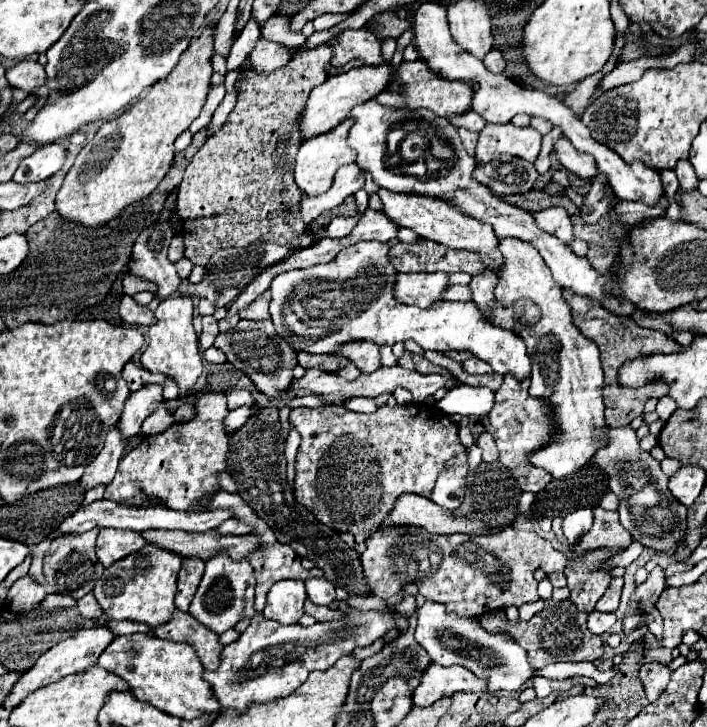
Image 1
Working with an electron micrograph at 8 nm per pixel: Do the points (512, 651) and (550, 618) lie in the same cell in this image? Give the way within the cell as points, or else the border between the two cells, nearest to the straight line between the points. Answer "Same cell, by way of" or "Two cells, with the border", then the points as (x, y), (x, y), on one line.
Two cells, with the border (512, 638), (515, 638), (517, 643), (520, 643), (527, 650), (529, 663), (536, 668), (545, 668), (550, 666), (550, 664), (558, 662), (593, 662)

